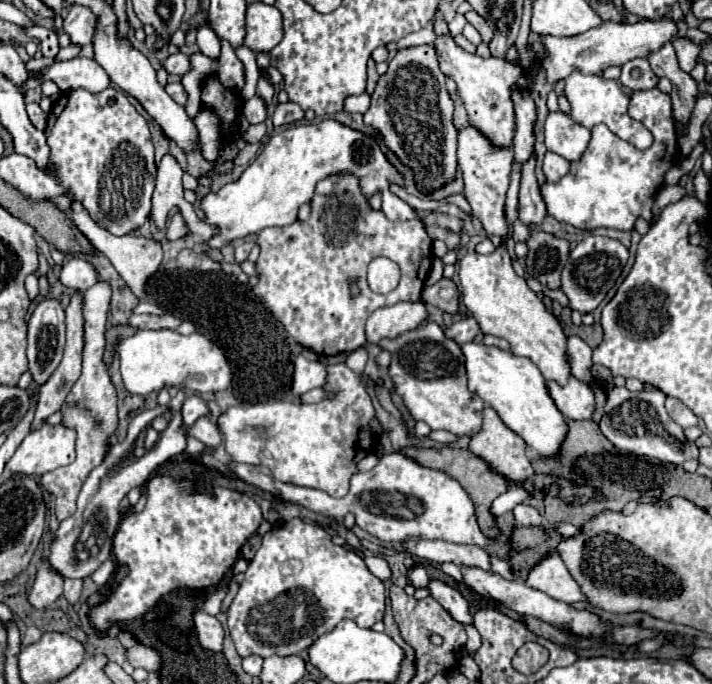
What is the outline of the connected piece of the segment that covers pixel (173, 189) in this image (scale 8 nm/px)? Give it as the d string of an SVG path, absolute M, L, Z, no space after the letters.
M166 154L158 166L156 188L152 194L152 214L150 220L158 230L166 228L168 212L178 206L176 202L184 200L182 188L182 168L172 154Z

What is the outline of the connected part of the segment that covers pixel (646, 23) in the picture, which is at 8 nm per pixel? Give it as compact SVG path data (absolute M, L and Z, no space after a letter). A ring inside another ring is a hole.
M662 16L656 20L642 20L634 24L624 22L612 22L606 20L598 28L590 28L584 34L570 36L570 38L554 38L554 36L534 36L534 52L542 56L542 70L546 72L546 78L550 84L570 76L570 72L578 70L584 74L600 74L610 66L622 66L628 60L634 58L646 58L650 52L656 52L662 48L662 44L672 42L672 38L678 36L678 24L670 16ZM546 48L546 56L544 56Z

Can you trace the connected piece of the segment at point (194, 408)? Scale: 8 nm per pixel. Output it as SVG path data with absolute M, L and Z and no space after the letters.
M190 396L184 400L184 406L182 406L182 416L184 416L184 424L190 426L194 424L198 418L202 416L208 416L210 410L208 410L208 404L200 398L200 396Z

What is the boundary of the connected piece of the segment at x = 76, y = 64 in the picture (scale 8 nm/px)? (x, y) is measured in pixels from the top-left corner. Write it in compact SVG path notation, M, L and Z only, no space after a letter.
M72 58L68 62L52 62L40 70L30 72L40 82L54 80L62 92L84 88L90 92L102 92L108 88L110 78L106 72L96 64L96 60L90 58Z

